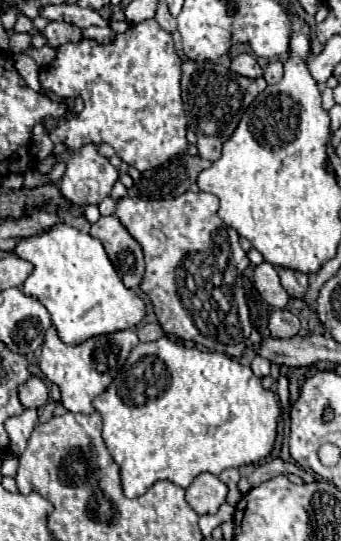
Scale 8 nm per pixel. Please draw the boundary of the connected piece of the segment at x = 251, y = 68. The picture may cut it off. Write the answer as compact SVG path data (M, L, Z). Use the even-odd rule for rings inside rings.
M243 53L243 55L239 55L239 57L233 59L231 71L239 73L239 75L243 75L243 77L251 77L251 79L257 79L257 77L263 75L263 69L261 69L259 63L255 61L255 57L251 57L251 55L247 55L247 53Z

